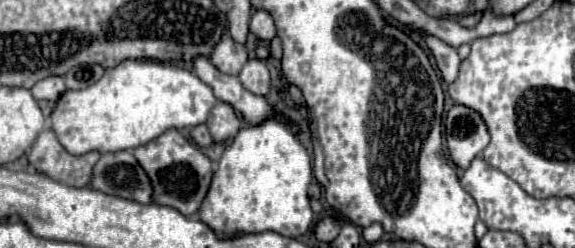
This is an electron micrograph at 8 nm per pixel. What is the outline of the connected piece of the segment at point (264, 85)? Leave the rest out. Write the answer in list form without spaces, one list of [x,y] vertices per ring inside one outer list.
[[[250,58],[242,66],[242,70],[238,74],[238,80],[242,82],[242,86],[248,92],[258,94],[258,96],[264,96],[270,90],[270,74],[268,74],[268,68],[258,58]]]

